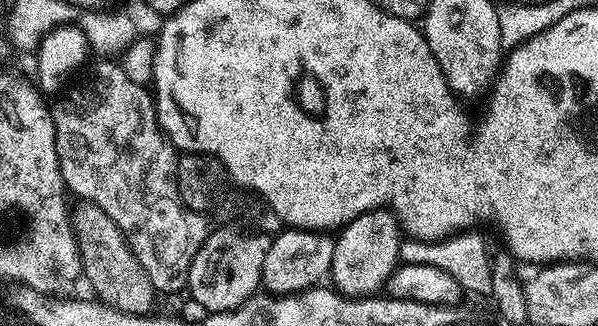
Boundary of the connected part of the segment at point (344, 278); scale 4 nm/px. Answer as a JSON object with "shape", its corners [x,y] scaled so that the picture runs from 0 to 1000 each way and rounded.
{"shape":[[[654,647],[607,650],[604,663],[567,702],[560,739],[552,837],[552,859],[557,859],[554,868],[560,893],[600,914],[624,905],[640,887],[649,844],[662,825],[669,798],[672,702]]]}

